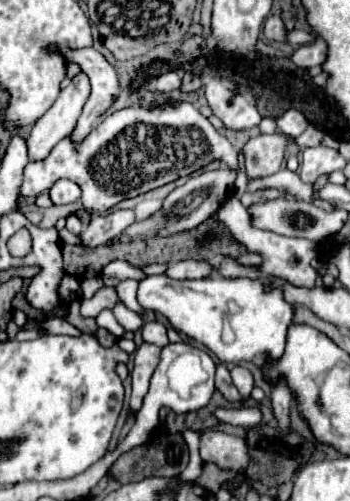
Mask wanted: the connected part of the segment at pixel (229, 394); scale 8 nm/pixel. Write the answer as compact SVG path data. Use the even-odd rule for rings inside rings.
M219 363L219 365L217 365L215 387L217 387L217 391L219 391L227 401L231 401L231 403L235 403L235 401L243 401L243 399L241 399L241 395L239 395L239 391L237 391L237 387L235 387L235 385L233 385L233 381L231 381L229 369L227 369L223 363Z

